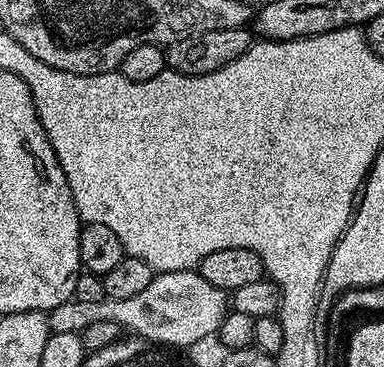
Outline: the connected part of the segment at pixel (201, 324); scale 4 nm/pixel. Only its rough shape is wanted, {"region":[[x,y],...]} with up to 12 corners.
{"region":[[198,270],[156,274],[124,299],[72,297],[54,333],[113,321],[167,349],[216,333],[228,292]]}

